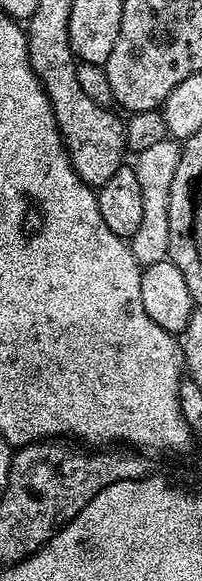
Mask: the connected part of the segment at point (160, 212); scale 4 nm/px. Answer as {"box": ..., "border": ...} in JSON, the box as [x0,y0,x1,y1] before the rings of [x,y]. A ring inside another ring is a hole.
{"box":[128,136,182,268],"border":[[[167,136],[159,142],[150,140],[132,162],[136,172],[136,181],[140,184],[140,192],[144,192],[144,217],[140,220],[140,228],[128,240],[134,259],[139,266],[145,268],[168,258],[168,194],[172,192],[172,176],[176,176],[176,164],[180,164],[182,147],[175,139]]]}

